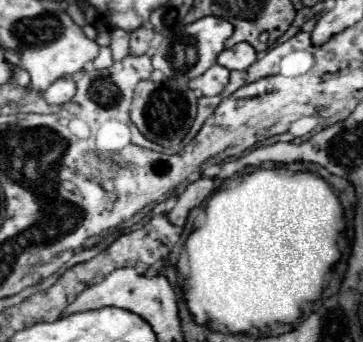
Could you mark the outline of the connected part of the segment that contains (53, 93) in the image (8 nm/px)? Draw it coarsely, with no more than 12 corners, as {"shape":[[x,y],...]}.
{"shape":[[54,81],[44,99],[52,105],[68,103],[76,93],[74,81]]}

